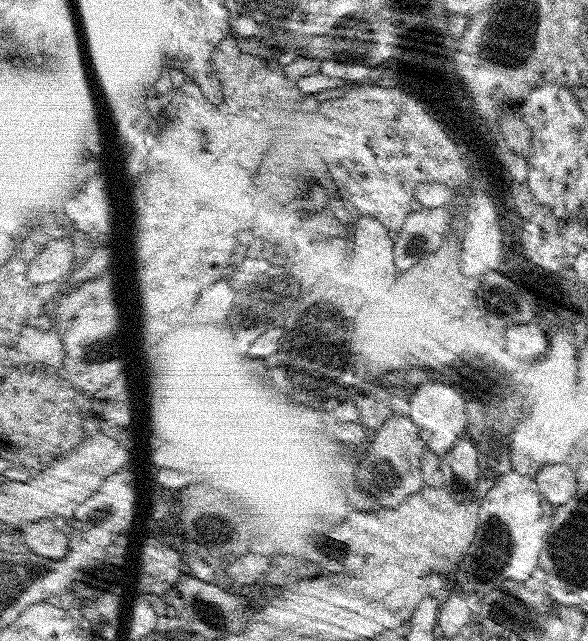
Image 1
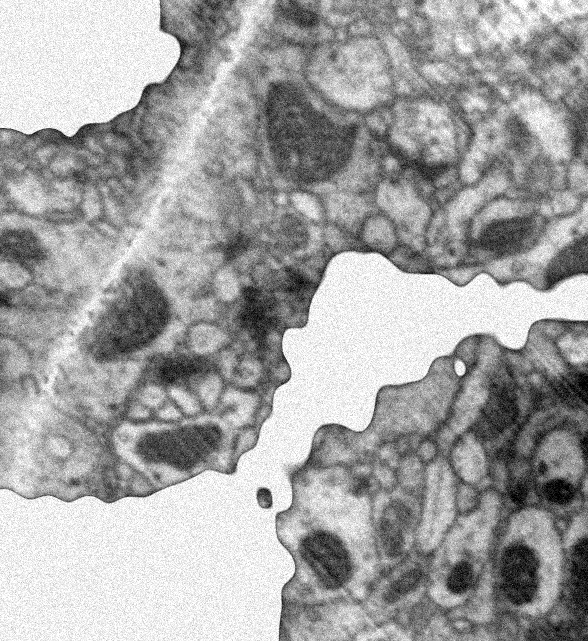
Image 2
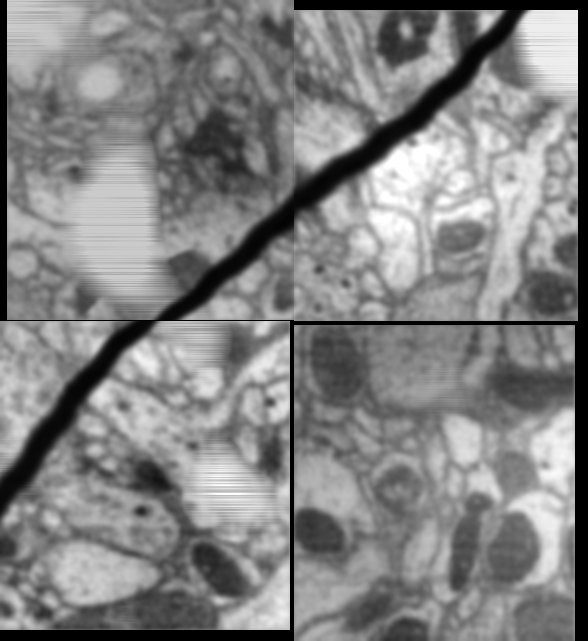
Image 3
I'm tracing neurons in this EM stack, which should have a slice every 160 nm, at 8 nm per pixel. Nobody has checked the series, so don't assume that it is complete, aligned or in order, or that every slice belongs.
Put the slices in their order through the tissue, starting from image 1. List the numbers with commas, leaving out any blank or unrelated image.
1, 3, 2

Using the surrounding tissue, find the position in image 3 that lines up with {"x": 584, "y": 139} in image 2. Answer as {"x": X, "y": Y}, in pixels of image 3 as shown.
{"x": 562, "y": 130}

